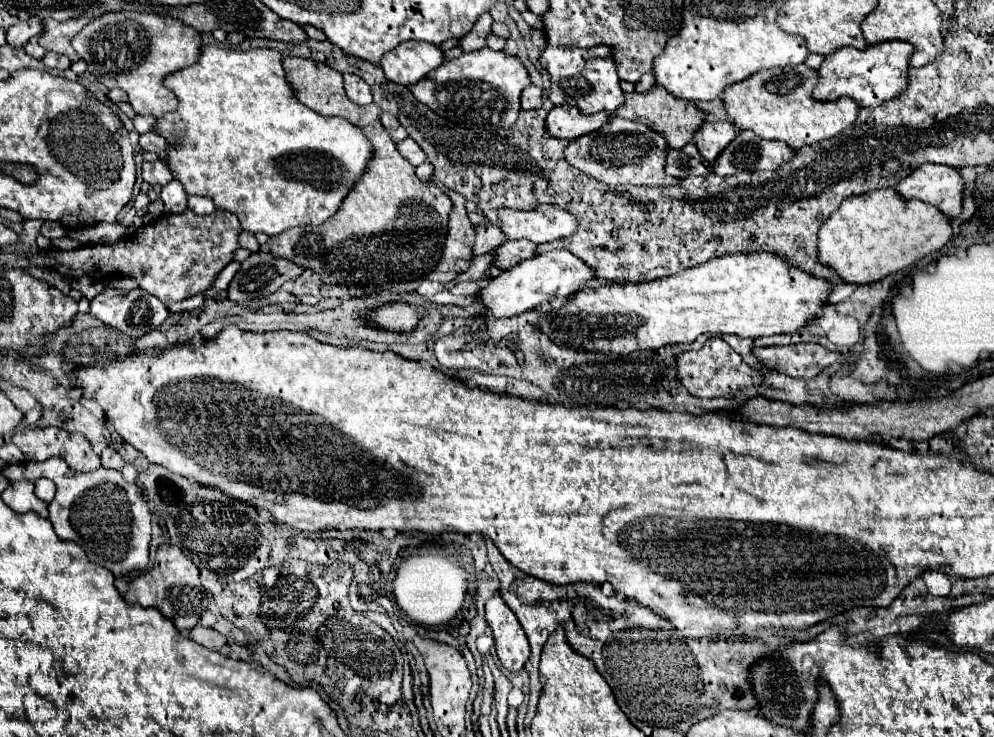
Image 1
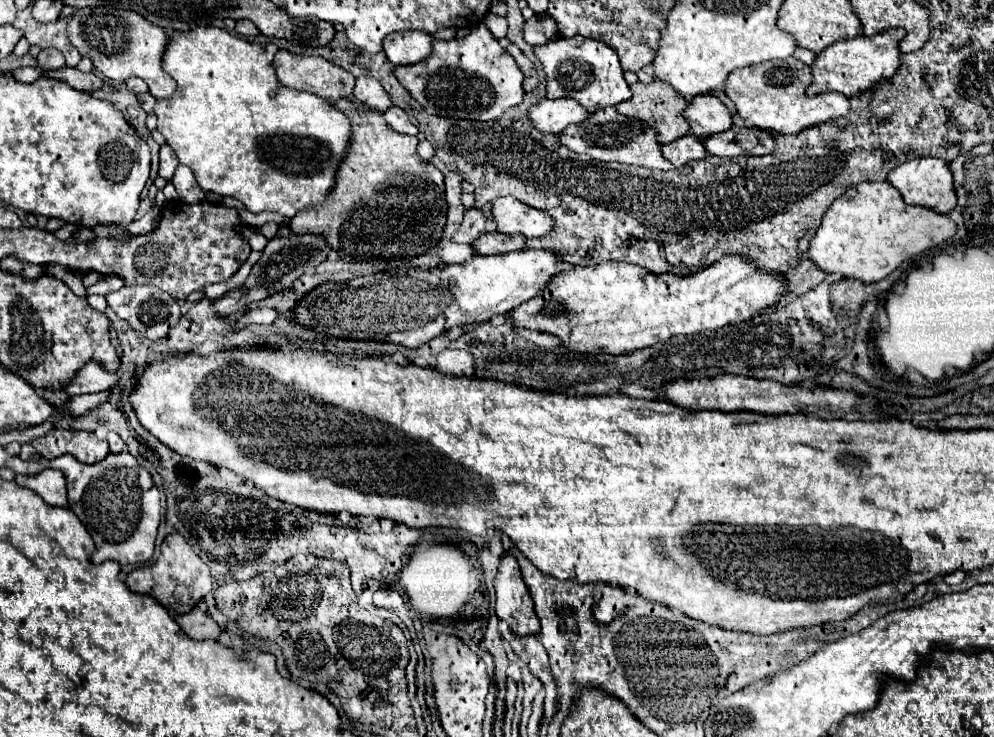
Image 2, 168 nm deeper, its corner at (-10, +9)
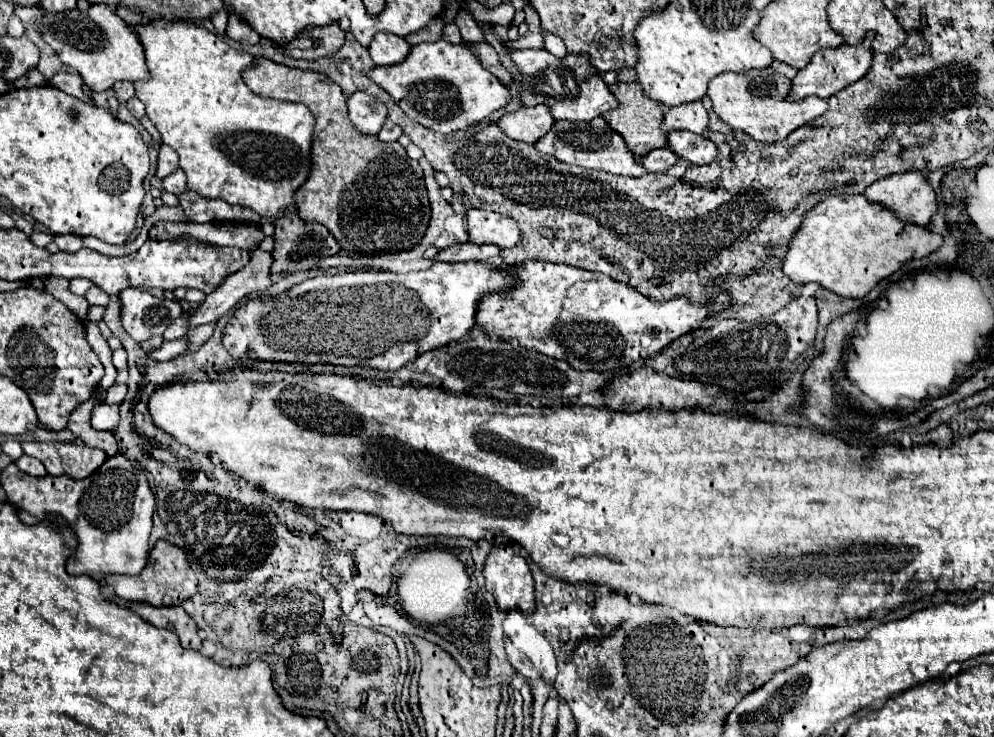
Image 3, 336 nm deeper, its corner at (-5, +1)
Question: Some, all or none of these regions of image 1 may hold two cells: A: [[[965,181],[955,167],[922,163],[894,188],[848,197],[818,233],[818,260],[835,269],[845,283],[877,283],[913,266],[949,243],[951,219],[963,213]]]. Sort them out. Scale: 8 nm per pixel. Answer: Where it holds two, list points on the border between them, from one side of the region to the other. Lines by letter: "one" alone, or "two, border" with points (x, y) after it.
A: two, border (893, 189), (906, 198), (917, 198), (923, 202), (933, 204), (950, 220)

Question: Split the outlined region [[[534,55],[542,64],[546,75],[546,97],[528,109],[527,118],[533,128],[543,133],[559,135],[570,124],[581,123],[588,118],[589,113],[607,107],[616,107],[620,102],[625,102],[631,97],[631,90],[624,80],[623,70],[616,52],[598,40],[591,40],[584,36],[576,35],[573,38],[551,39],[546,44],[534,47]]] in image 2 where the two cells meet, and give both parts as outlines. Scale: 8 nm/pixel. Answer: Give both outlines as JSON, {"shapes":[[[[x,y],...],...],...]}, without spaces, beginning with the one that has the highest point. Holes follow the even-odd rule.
{"shapes":[[[[580,35],[573,38],[556,37],[546,44],[535,46],[534,55],[542,63],[546,75],[546,97],[549,99],[572,99],[591,113],[607,107],[616,107],[631,97],[618,55],[598,40]]],[[[549,99],[534,104],[528,109],[527,118],[533,128],[543,133],[559,135],[570,124],[581,123],[589,112],[572,99]]]]}

